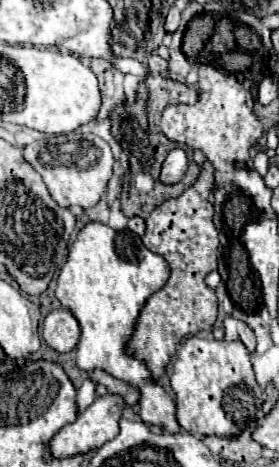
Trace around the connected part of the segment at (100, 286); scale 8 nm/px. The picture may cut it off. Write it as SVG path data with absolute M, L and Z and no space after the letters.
M90 222L80 230L60 270L56 298L74 314L82 330L76 346L76 366L86 372L100 368L118 380L130 382L140 394L140 418L148 426L158 424L166 432L178 432L180 426L174 416L174 400L152 378L148 366L128 350L136 332L136 320L148 302L148 296L166 284L168 274L168 262L160 254L150 252L134 232L128 228L116 232L106 224Z

